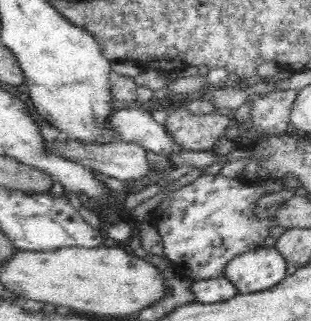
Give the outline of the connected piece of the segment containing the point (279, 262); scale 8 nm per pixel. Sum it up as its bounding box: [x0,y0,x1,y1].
[224,247,288,294]

